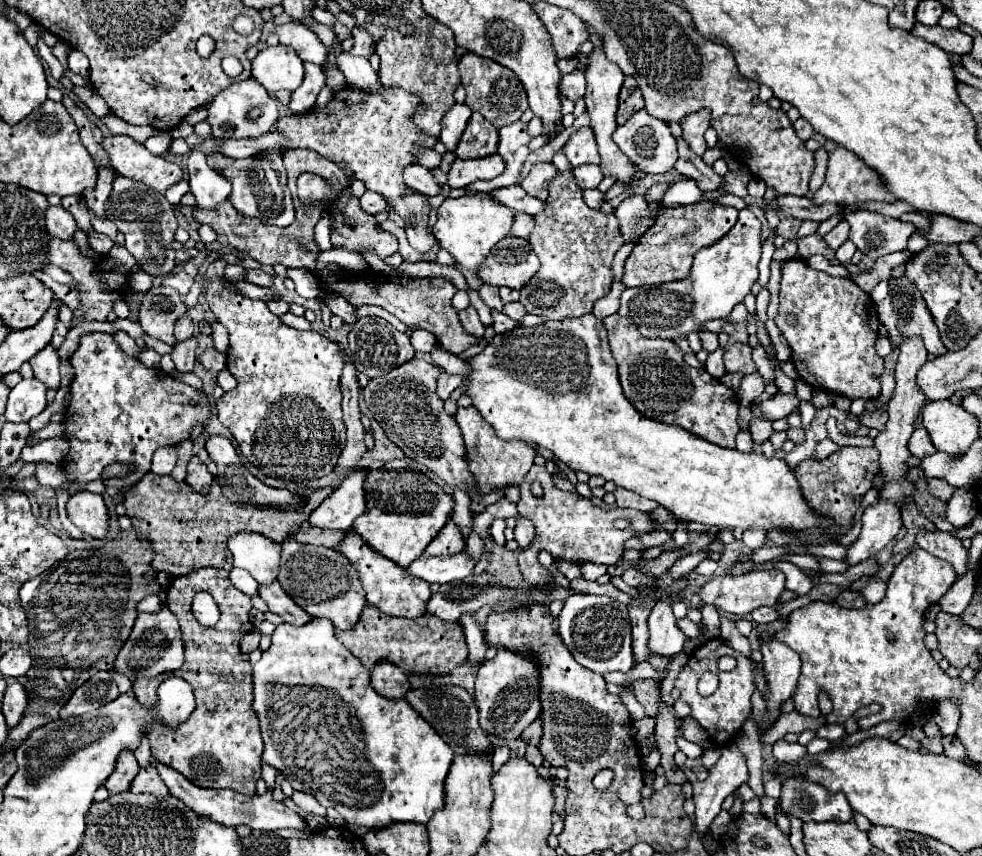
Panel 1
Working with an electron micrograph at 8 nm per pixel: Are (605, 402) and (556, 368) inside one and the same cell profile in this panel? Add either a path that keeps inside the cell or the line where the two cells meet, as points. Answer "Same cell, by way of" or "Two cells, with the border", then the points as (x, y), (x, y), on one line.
Same cell, by way of (581, 387)

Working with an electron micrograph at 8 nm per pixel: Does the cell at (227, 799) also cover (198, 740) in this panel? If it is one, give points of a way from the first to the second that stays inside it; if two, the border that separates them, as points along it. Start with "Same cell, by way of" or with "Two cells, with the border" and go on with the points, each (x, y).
Two cells, with the border (166, 765), (175, 769), (185, 779), (199, 787), (233, 789), (237, 793), (244, 793), (250, 796), (256, 795)

